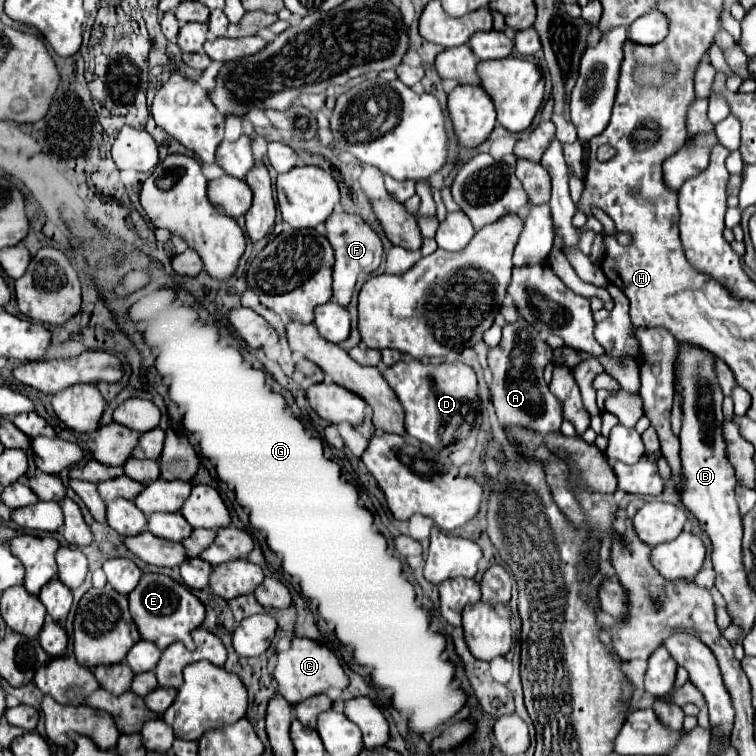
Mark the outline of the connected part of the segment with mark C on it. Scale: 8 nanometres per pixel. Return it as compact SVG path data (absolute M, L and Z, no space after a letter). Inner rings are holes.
M293 637L291 647L277 655L277 665L275 665L273 677L279 683L279 693L291 705L311 697L311 695L323 693L329 687L345 689L349 685L349 679L339 663L339 659L333 655L333 651L329 651L325 645L321 645L313 639L307 639L307 637Z

